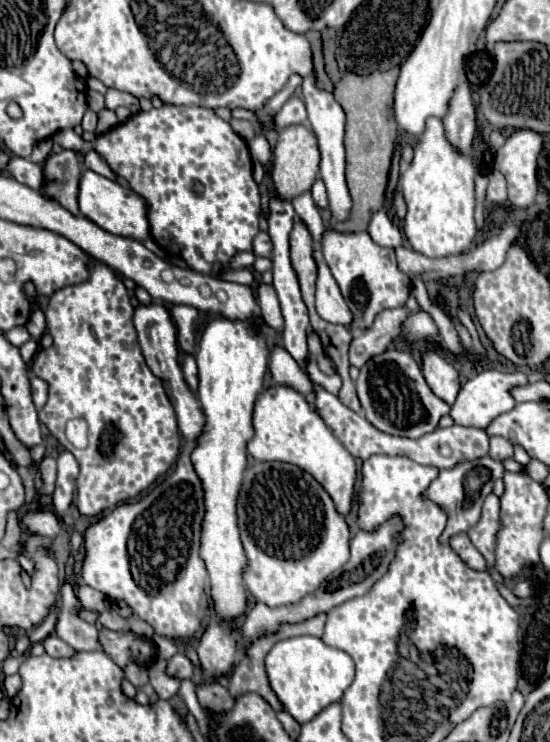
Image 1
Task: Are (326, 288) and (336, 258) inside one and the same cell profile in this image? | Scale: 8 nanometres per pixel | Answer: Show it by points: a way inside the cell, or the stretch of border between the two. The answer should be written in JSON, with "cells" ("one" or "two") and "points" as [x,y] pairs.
{"cells":"two","points":[[317,246],[320,247],[327,266],[339,285],[347,306],[351,309],[352,324],[350,327]]}

